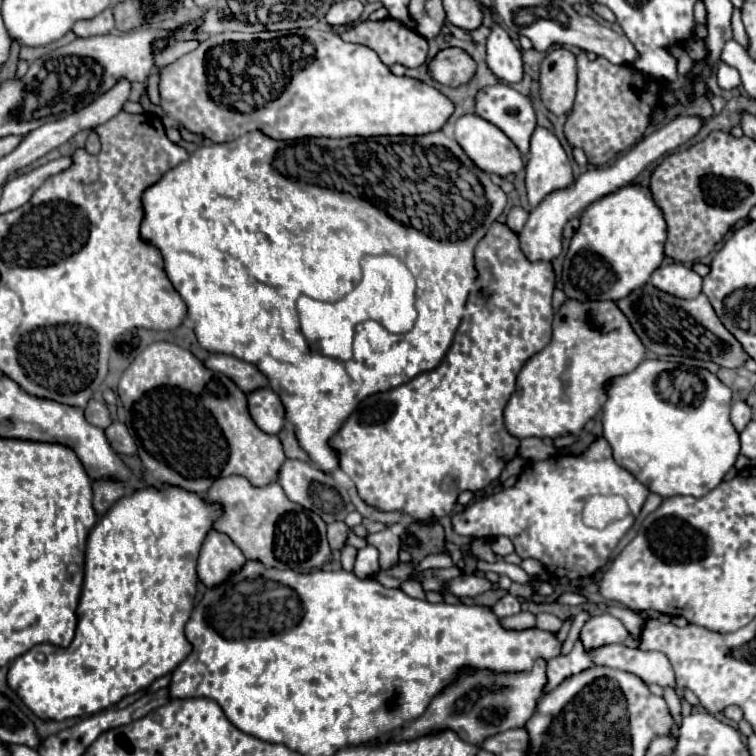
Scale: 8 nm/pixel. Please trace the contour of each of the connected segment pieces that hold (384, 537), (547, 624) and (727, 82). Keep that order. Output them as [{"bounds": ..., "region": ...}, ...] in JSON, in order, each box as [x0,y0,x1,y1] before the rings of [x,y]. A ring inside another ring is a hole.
[{"bounds":[366,529,400,569],"region":[[[390,529],[372,533],[366,537],[368,545],[374,545],[380,553],[380,569],[392,569],[392,565],[396,565],[398,561],[398,553],[400,553],[400,537],[394,535]]]},{"bounds":[536,613,562,633],"region":[[[536,613],[536,627],[556,633],[562,627],[562,621],[550,613]]]},{"bounds":[718,63,740,89],"region":[[[718,63],[718,85],[722,89],[734,89],[740,85],[740,73],[734,67]]]}]

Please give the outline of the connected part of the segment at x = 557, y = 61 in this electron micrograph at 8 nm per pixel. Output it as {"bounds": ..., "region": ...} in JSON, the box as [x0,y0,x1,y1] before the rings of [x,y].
{"bounds":[540,47,576,115],"region":[[[564,47],[548,51],[540,63],[540,101],[554,115],[572,109],[576,97],[576,55]]]}

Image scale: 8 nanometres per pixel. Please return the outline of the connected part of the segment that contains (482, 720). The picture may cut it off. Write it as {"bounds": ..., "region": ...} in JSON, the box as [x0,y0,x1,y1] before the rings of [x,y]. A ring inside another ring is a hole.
{"bounds":[388,661,546,743],"region":[[[536,661],[534,669],[530,673],[492,673],[492,671],[466,671],[454,685],[446,687],[440,695],[436,695],[432,699],[432,703],[428,705],[426,713],[420,715],[418,719],[414,719],[412,723],[408,723],[406,727],[402,727],[396,735],[392,735],[388,741],[390,743],[400,743],[400,741],[412,741],[424,735],[432,735],[432,733],[440,733],[440,731],[454,731],[458,733],[458,737],[466,743],[482,743],[486,737],[508,731],[508,729],[516,729],[516,727],[524,727],[524,723],[528,721],[528,717],[534,713],[536,701],[542,697],[542,687],[546,683],[546,661]]]}

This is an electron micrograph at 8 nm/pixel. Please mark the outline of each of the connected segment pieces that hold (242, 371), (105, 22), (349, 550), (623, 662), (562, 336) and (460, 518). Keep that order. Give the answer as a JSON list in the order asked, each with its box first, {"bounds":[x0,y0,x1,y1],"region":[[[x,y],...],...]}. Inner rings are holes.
[{"bounds":[204,353,268,393],"region":[[[214,353],[204,361],[204,365],[212,371],[220,371],[220,373],[228,375],[244,393],[252,393],[256,389],[268,387],[268,379],[264,377],[264,373],[260,373],[254,365],[240,361],[238,357]]]},{"bounds":[72,9,114,37],"region":[[[106,9],[100,15],[96,15],[94,19],[86,19],[86,21],[76,21],[72,31],[76,33],[76,37],[92,37],[92,35],[104,35],[110,33],[114,29],[114,17],[112,11]]]},{"bounds":[342,545,356,571],"region":[[[346,545],[346,547],[342,549],[342,567],[344,567],[346,571],[352,571],[354,559],[356,559],[356,547]]]},{"bounds":[590,645,676,687],"region":[[[606,645],[600,649],[590,651],[596,665],[620,669],[640,677],[646,685],[660,685],[660,687],[676,687],[676,679],[672,673],[672,665],[664,653],[656,651],[640,651],[630,649],[624,645]]]},{"bounds":[504,301,644,439],"region":[[[566,301],[554,315],[552,321],[552,341],[536,353],[536,359],[522,367],[516,391],[510,397],[504,409],[506,429],[522,439],[522,437],[562,437],[562,435],[578,435],[584,425],[602,409],[604,405],[604,385],[612,381],[612,377],[622,377],[624,373],[632,373],[640,361],[644,361],[644,345],[628,325],[628,319],[614,301]]]},{"bounds":[452,437,650,579],"region":[[[596,437],[580,455],[558,457],[556,463],[546,459],[524,469],[514,487],[502,489],[488,499],[476,501],[472,507],[464,507],[452,517],[452,525],[458,535],[466,537],[494,539],[496,535],[506,535],[522,559],[538,559],[546,567],[548,575],[580,579],[592,577],[598,569],[604,567],[618,541],[634,525],[648,493],[650,491],[638,483],[632,473],[616,465],[608,441],[604,441],[604,437]],[[600,491],[620,493],[626,497],[632,511],[628,519],[616,521],[612,529],[604,531],[584,527],[580,519],[584,501]]]}]

